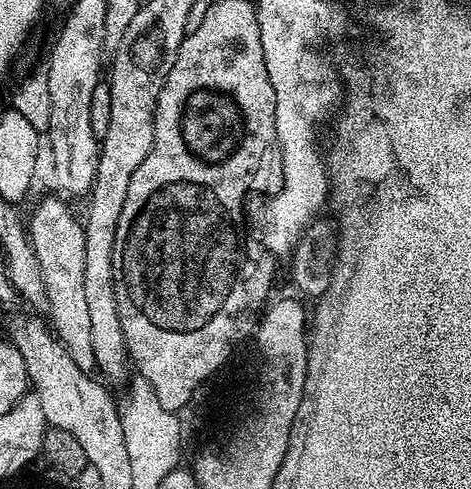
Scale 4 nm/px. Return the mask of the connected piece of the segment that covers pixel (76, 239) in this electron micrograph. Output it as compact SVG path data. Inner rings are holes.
M45 201L33 213L28 231L45 284L48 320L58 340L69 350L71 359L87 374L97 369L95 343L91 341L91 318L83 288L83 271L87 259L85 227L79 217L61 201Z

